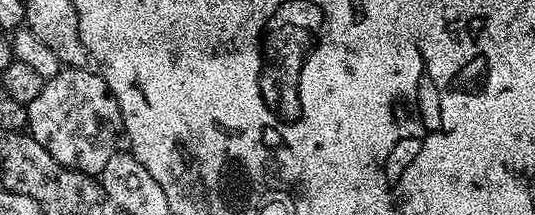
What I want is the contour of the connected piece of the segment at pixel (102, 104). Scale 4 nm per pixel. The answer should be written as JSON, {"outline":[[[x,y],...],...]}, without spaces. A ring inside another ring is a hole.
{"outline":[[[72,67],[60,69],[57,77],[46,80],[41,93],[37,93],[37,97],[33,97],[33,101],[27,104],[27,127],[30,138],[43,146],[61,165],[80,171],[82,175],[99,177],[102,176],[109,157],[113,157],[120,146],[123,115],[102,75],[91,69]]]}

